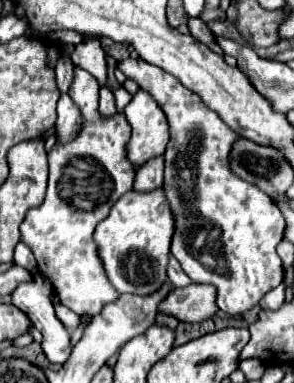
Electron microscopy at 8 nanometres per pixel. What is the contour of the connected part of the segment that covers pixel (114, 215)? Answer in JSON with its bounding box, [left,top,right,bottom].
[95,187,175,295]

